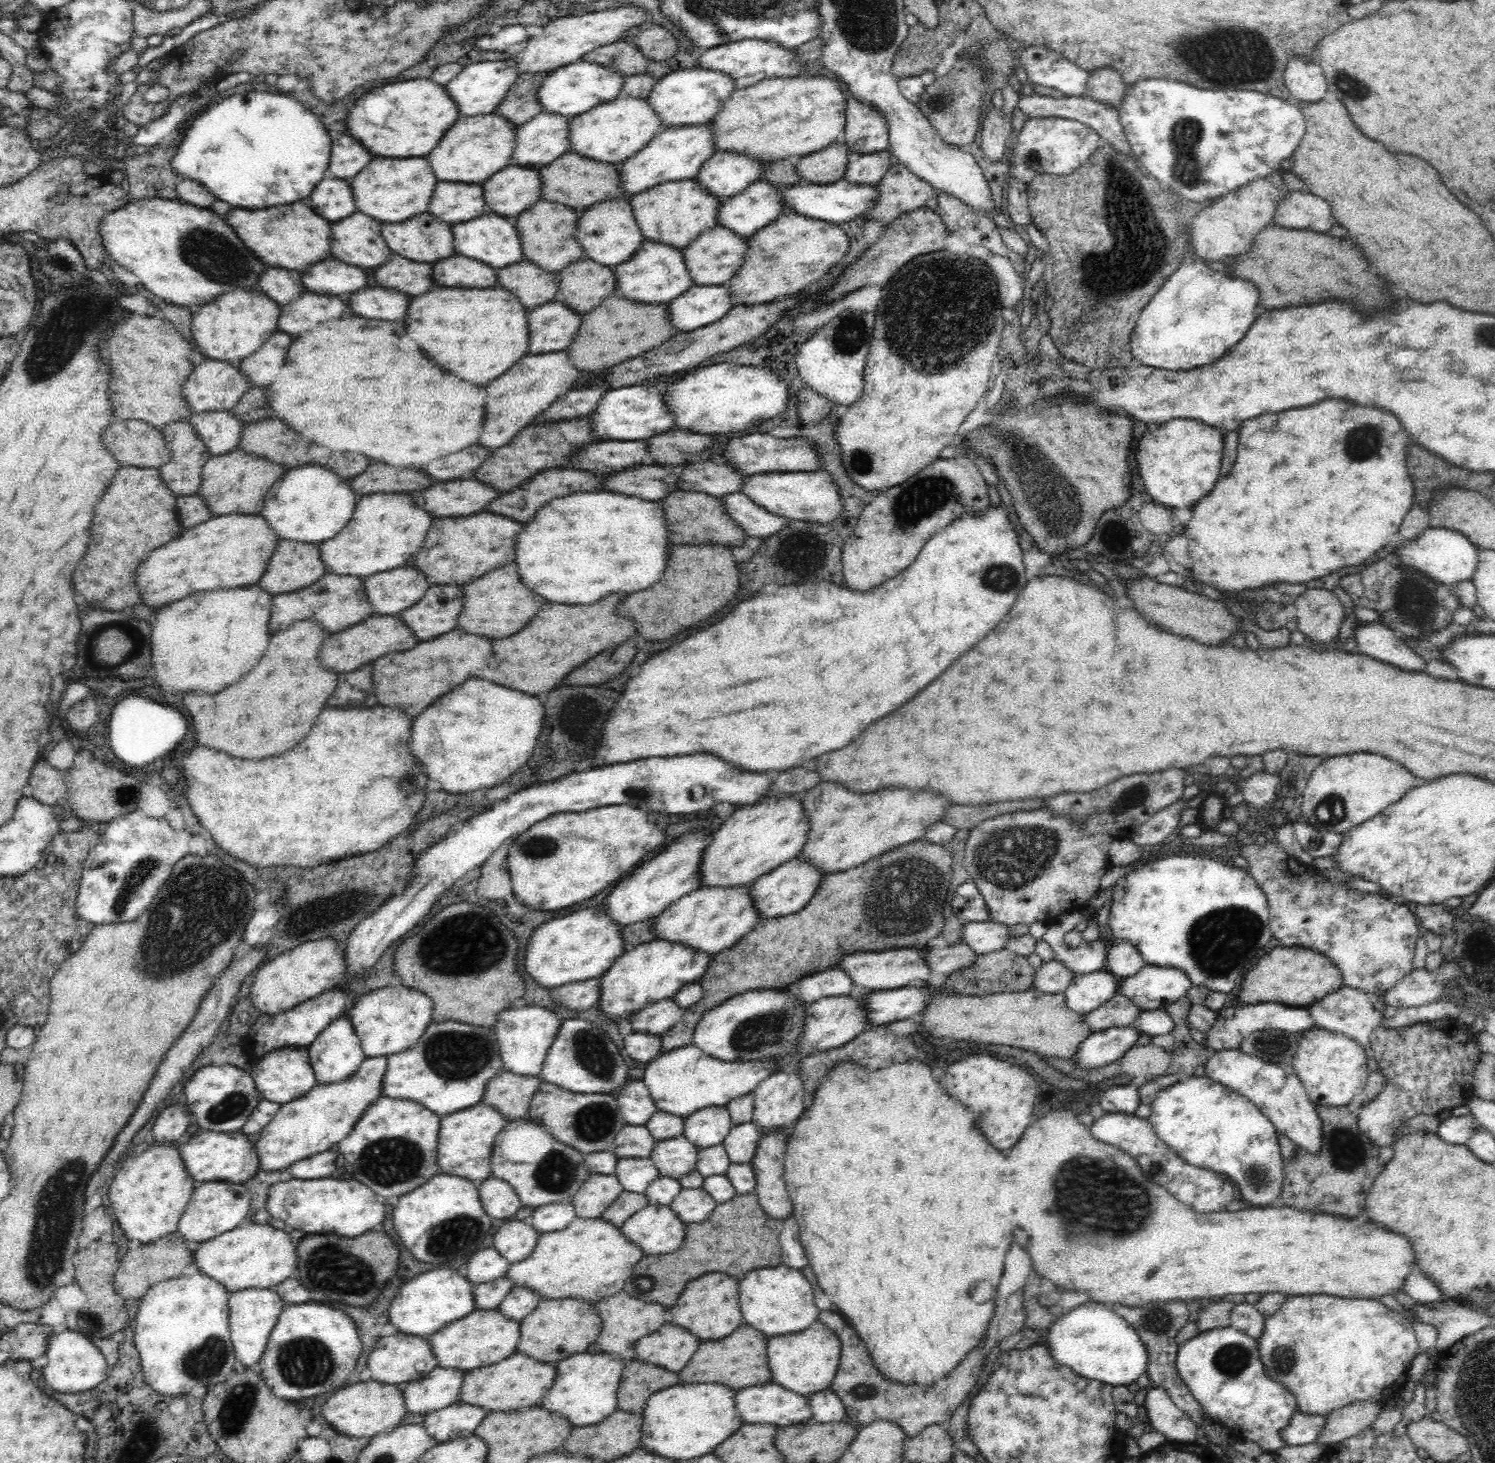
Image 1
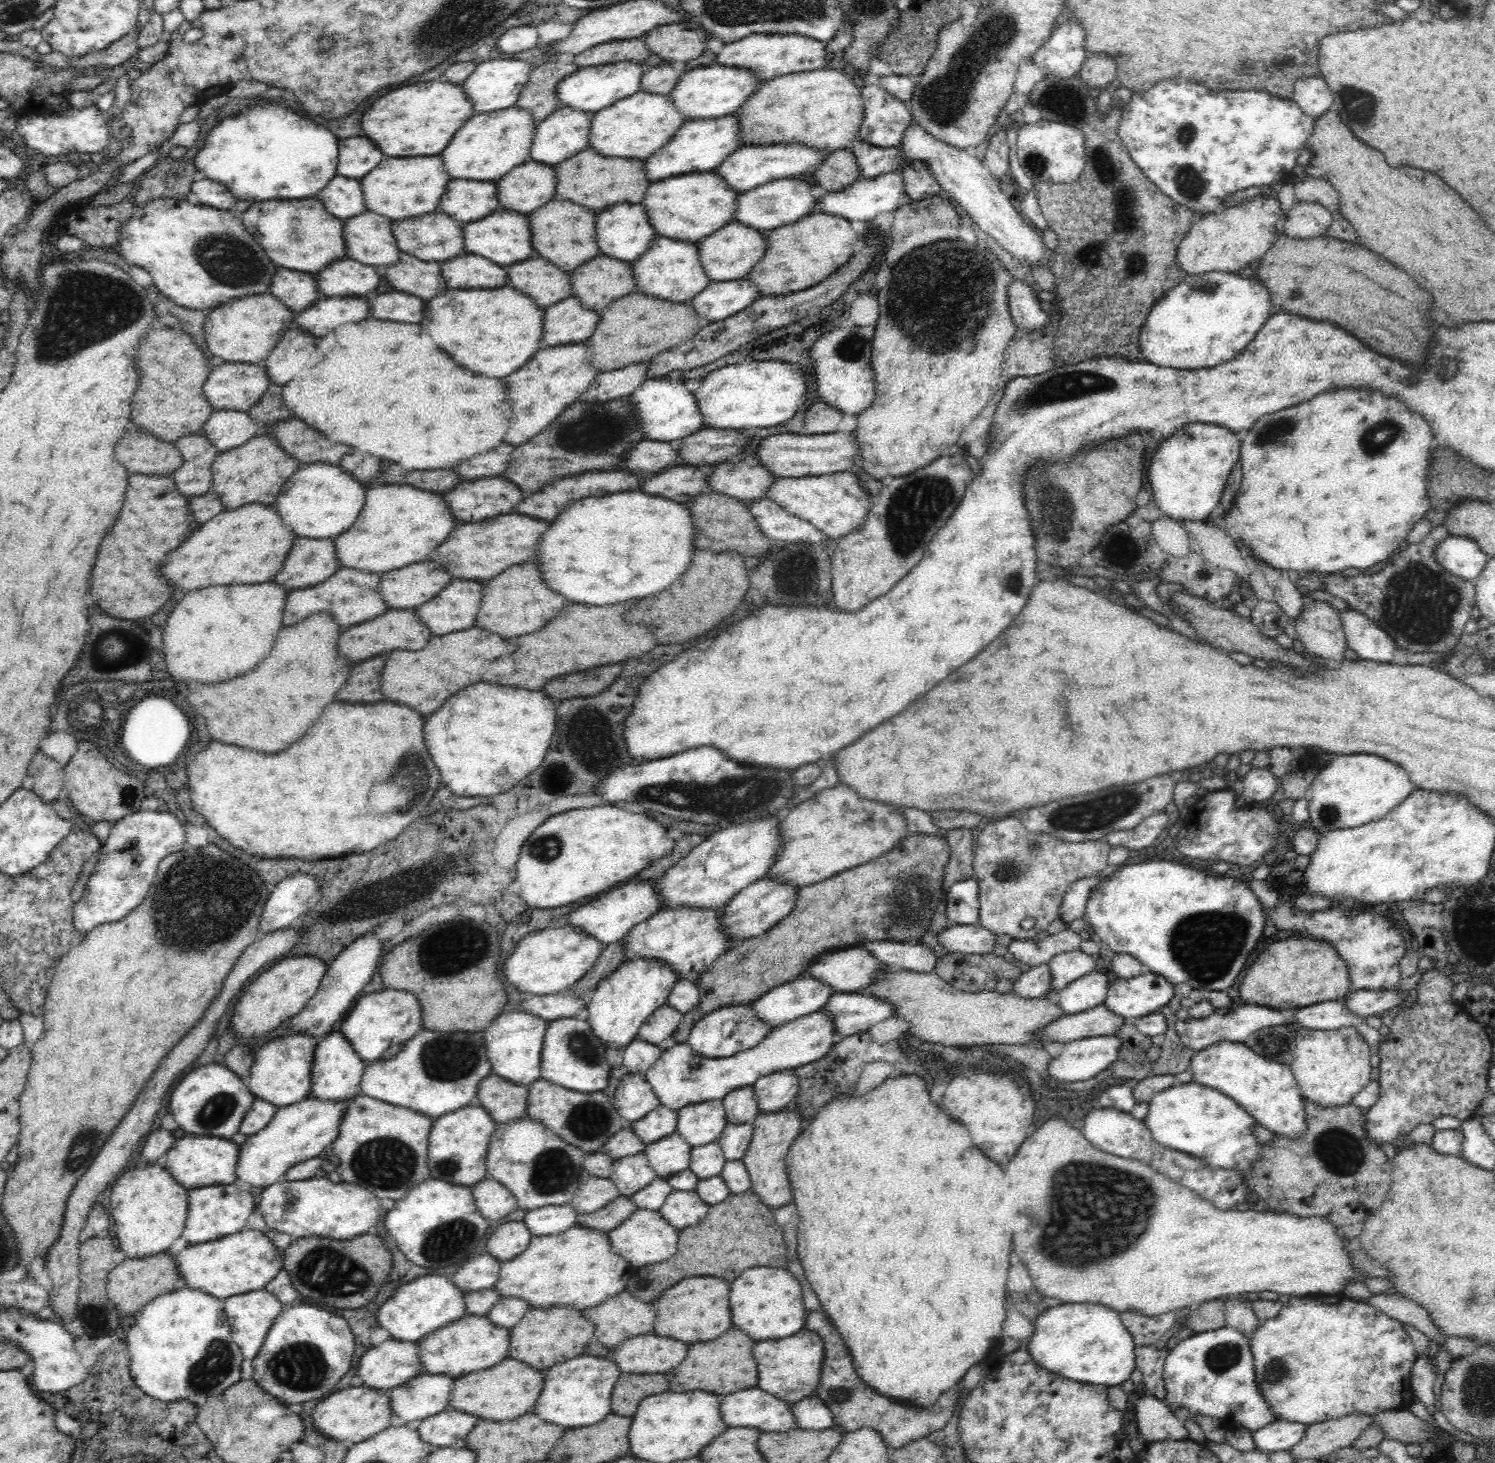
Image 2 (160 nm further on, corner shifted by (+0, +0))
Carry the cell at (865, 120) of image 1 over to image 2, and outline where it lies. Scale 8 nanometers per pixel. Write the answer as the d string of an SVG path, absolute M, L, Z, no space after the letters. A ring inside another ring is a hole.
M861 84L860 89L864 99L865 115L857 136L880 148L900 147L905 130L914 122L908 104L895 98L880 84Z

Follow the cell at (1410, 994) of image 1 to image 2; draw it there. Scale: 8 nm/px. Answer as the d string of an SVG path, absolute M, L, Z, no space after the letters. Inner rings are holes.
M1396 988L1386 991L1367 989L1352 991L1344 998L1347 1012L1361 1020L1377 1016L1404 1000L1404 996L1397 991Z

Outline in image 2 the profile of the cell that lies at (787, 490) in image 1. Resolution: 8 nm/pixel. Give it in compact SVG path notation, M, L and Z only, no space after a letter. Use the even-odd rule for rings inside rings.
M850 471L800 478L779 477L769 488L767 497L783 506L788 513L810 522L828 538L837 541L866 524L875 500L861 484L861 478Z

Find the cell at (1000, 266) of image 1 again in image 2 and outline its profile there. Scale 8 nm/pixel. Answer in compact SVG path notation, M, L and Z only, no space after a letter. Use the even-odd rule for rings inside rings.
M1014 279L1008 286L1008 300L1010 314L1020 334L1043 329L1052 318L1040 307L1032 287L1022 281Z

